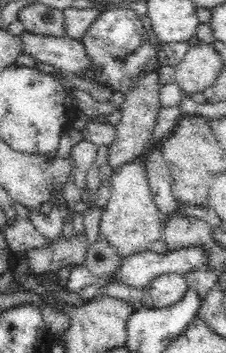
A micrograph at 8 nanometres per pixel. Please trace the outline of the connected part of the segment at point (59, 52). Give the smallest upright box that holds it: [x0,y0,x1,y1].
[19,31,91,78]

